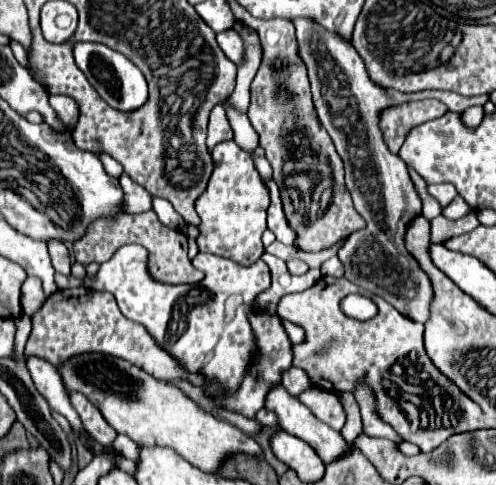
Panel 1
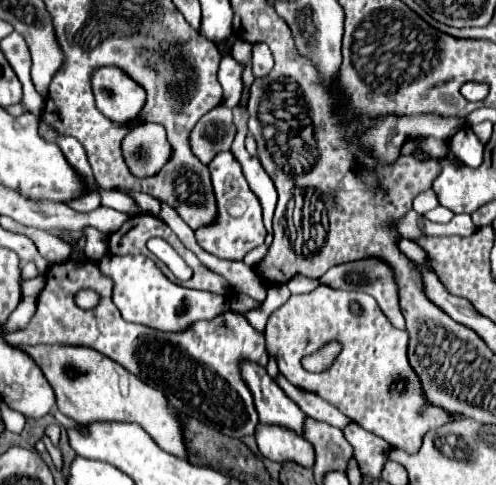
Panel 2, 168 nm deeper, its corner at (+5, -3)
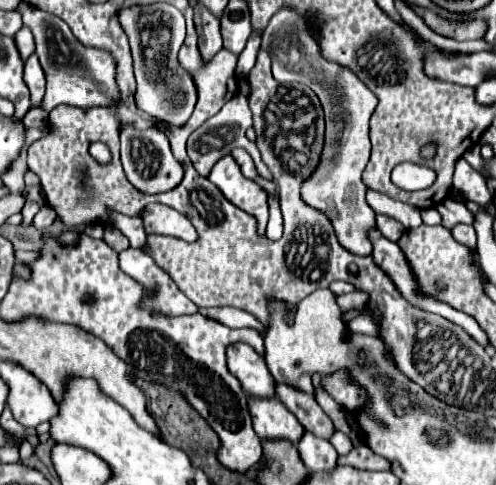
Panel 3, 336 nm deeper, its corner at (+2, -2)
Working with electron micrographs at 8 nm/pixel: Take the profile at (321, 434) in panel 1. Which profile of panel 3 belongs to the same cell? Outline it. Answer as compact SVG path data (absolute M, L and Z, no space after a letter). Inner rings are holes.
M234 343L226 349L228 369L240 381L242 389L254 397L274 397L274 377L270 375L264 357L248 343Z

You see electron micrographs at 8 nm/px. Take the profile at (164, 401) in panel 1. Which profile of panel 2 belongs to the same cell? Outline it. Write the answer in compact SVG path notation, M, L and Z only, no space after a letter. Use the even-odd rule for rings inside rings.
M29 346L29 348L23 348L23 350L43 370L47 382L51 384L51 388L57 396L57 408L63 414L71 416L73 420L77 420L81 424L93 424L97 420L137 422L157 442L159 448L163 448L165 452L171 452L173 456L179 456L179 458L187 460L187 456L183 456L183 432L179 432L179 416L181 414L179 414L177 408L171 406L171 402L167 400L167 396L163 396L161 390L149 388L149 384L139 380L135 374L127 372L117 362L113 362L111 358L99 354L97 350L91 350L91 348L83 348L83 346Z

